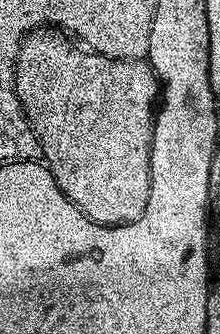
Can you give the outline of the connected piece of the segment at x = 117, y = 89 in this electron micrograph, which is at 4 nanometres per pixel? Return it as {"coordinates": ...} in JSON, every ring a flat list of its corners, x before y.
{"coordinates":[[33,34,29,42,25,42,25,50,21,50,21,70,17,70,17,90,21,90,21,102,25,104,25,119,33,127,33,132,41,142,41,158,47,163,57,187,88,216,91,221,101,226,125,226,128,222,137,222,144,218,149,185,153,179,151,163,153,160,153,124,155,107,159,102,159,83,157,74,145,58,109,58,105,54,96,54,83,46,73,50,69,42,61,42,57,34]]}

